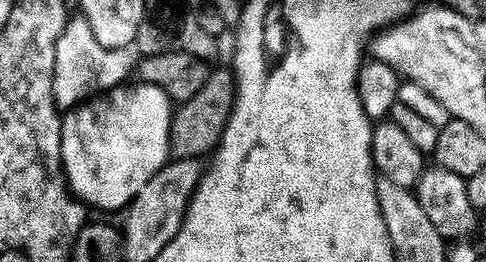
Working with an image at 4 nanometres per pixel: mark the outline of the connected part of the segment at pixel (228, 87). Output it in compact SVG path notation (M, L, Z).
M210 69L203 88L191 96L191 100L180 103L174 109L171 128L169 129L169 152L174 159L204 159L210 152L217 149L217 141L223 136L223 128L231 116L231 108L237 99L237 85L233 79L232 69Z

